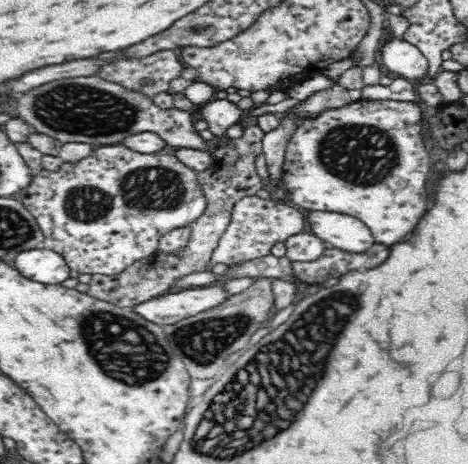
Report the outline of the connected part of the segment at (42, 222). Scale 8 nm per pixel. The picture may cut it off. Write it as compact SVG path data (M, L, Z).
M123 143L96 146L92 154L75 163L63 163L54 171L44 168L17 195L34 215L46 249L60 253L70 270L79 274L116 275L138 260L159 251L159 240L167 232L194 222L206 210L206 197L196 171L174 156L175 147L167 145L160 152L143 154Z

